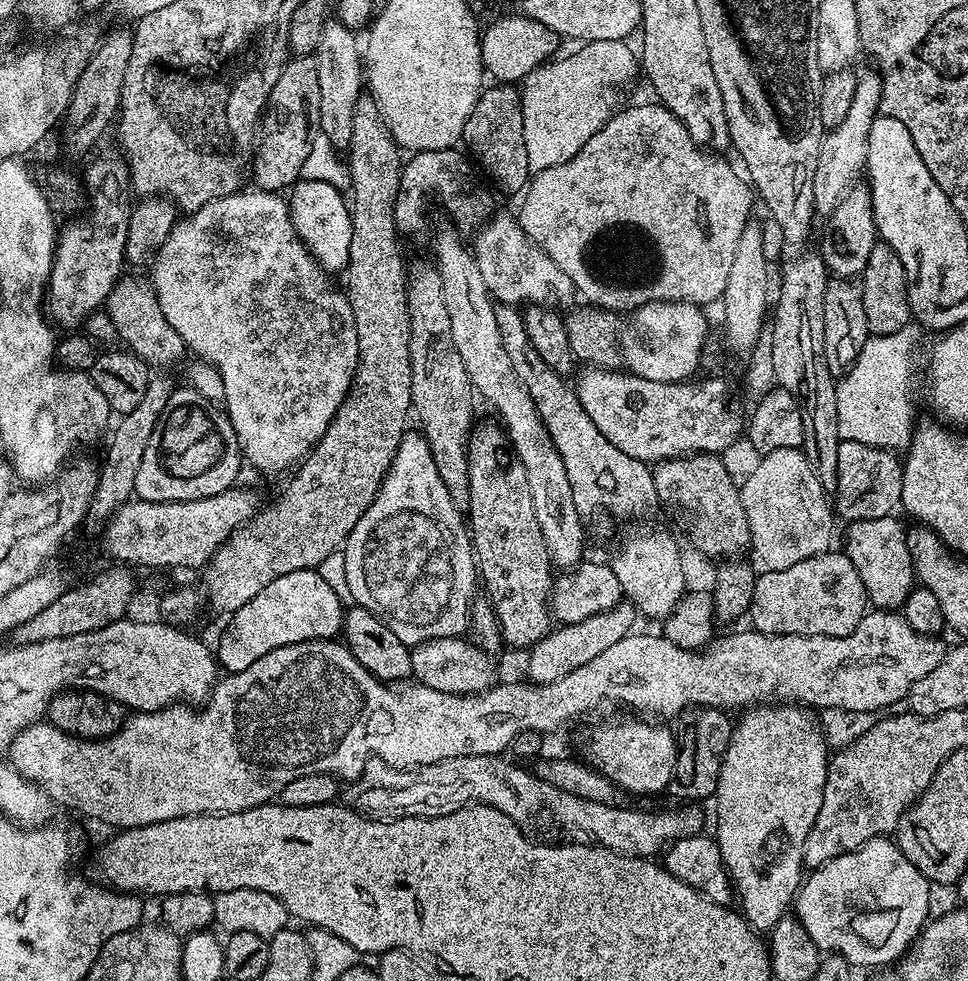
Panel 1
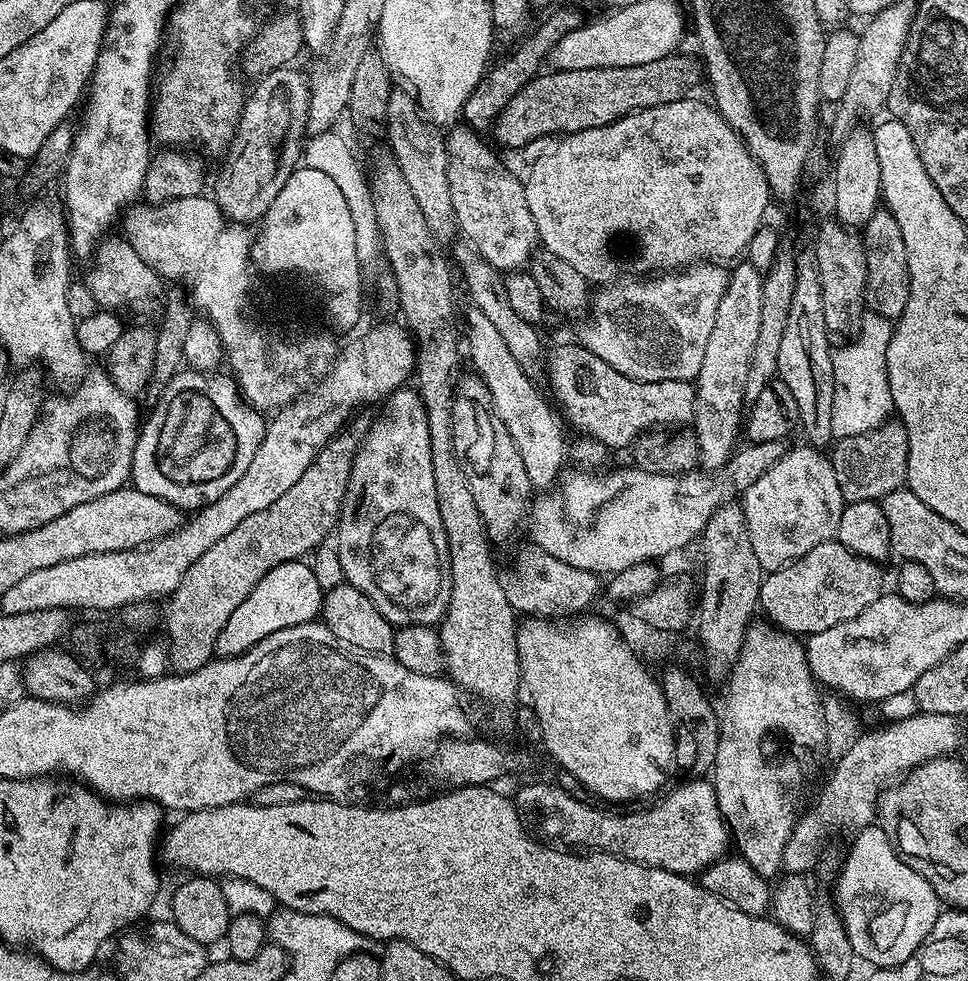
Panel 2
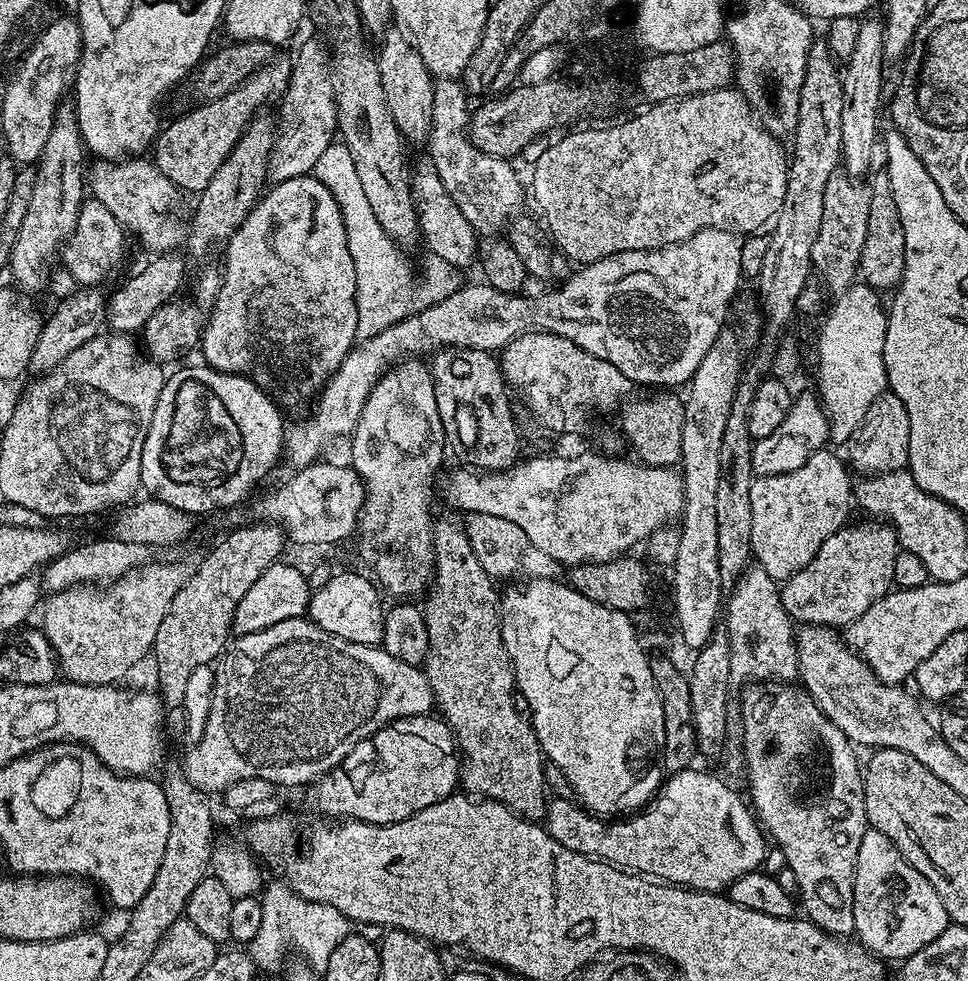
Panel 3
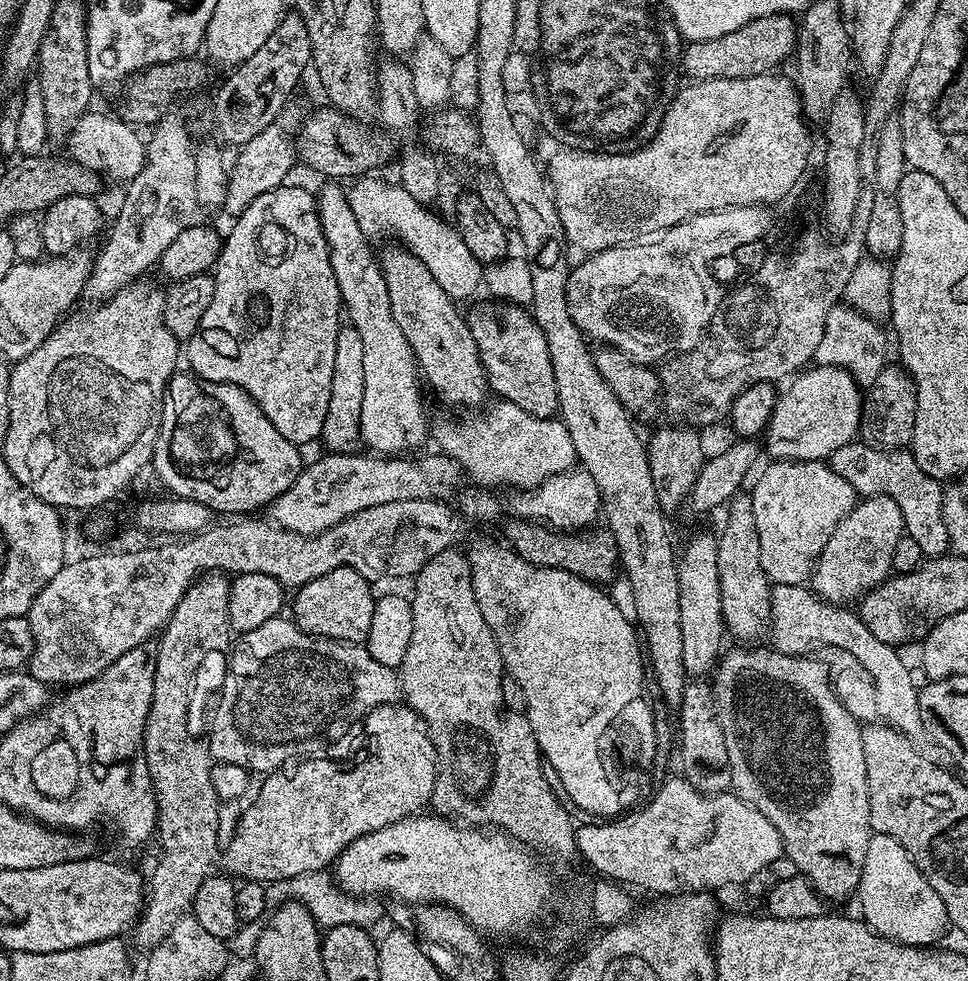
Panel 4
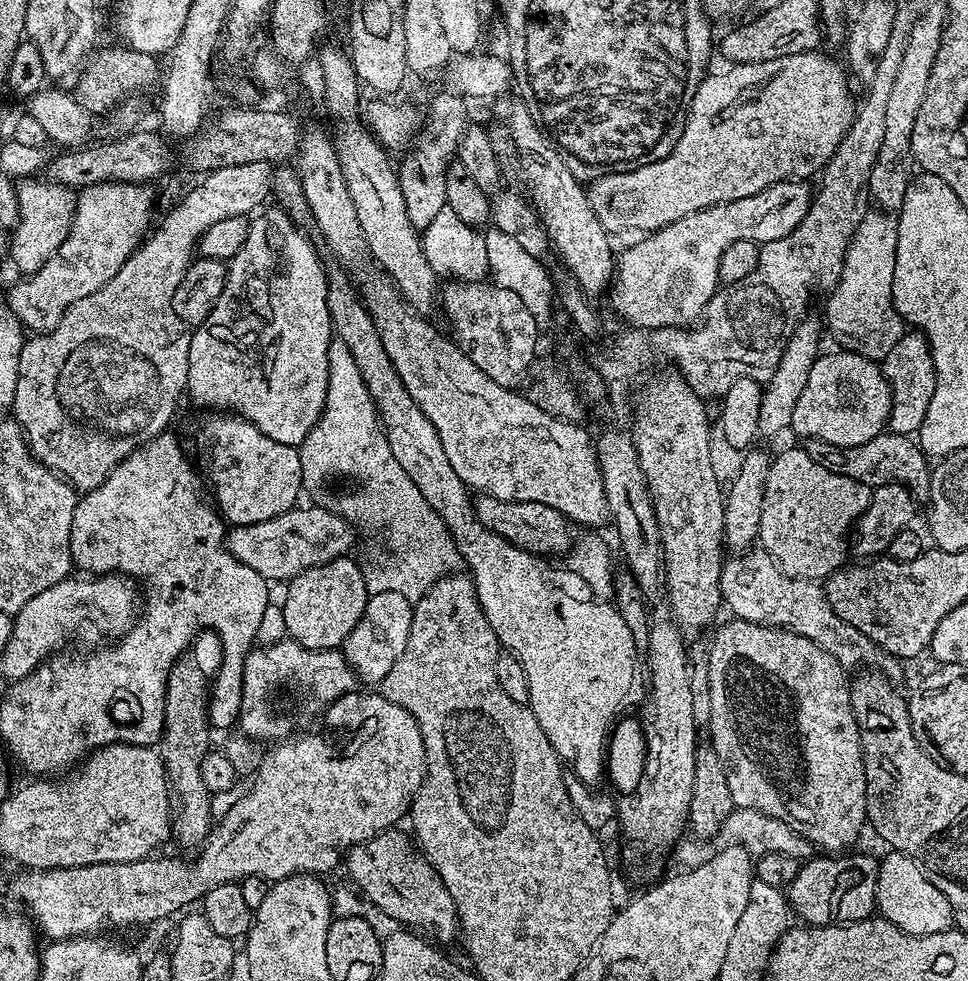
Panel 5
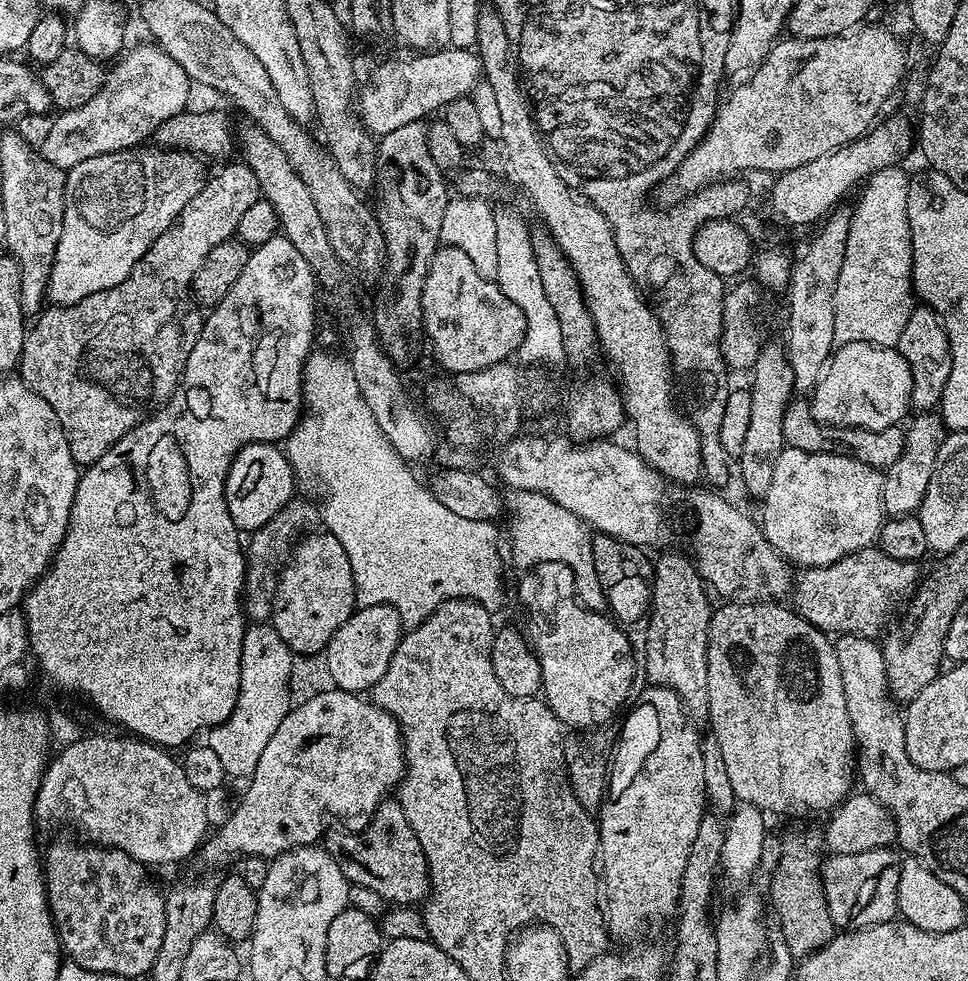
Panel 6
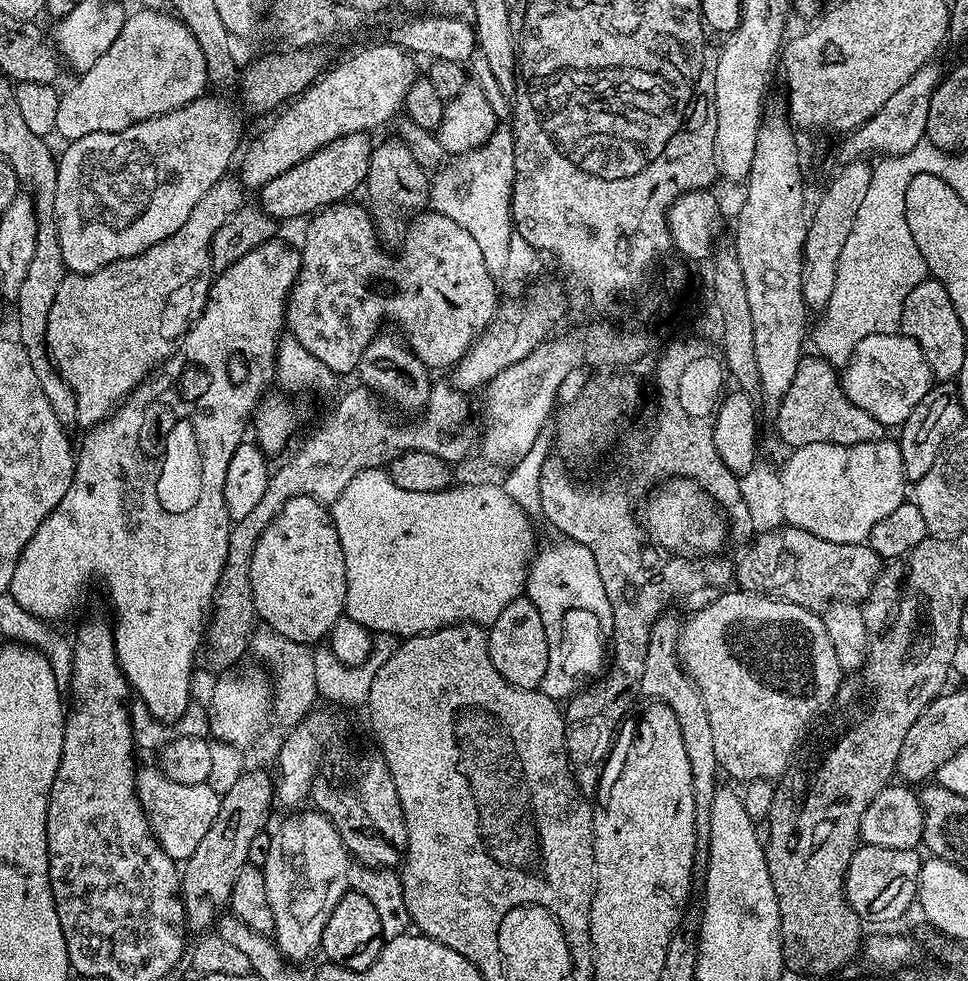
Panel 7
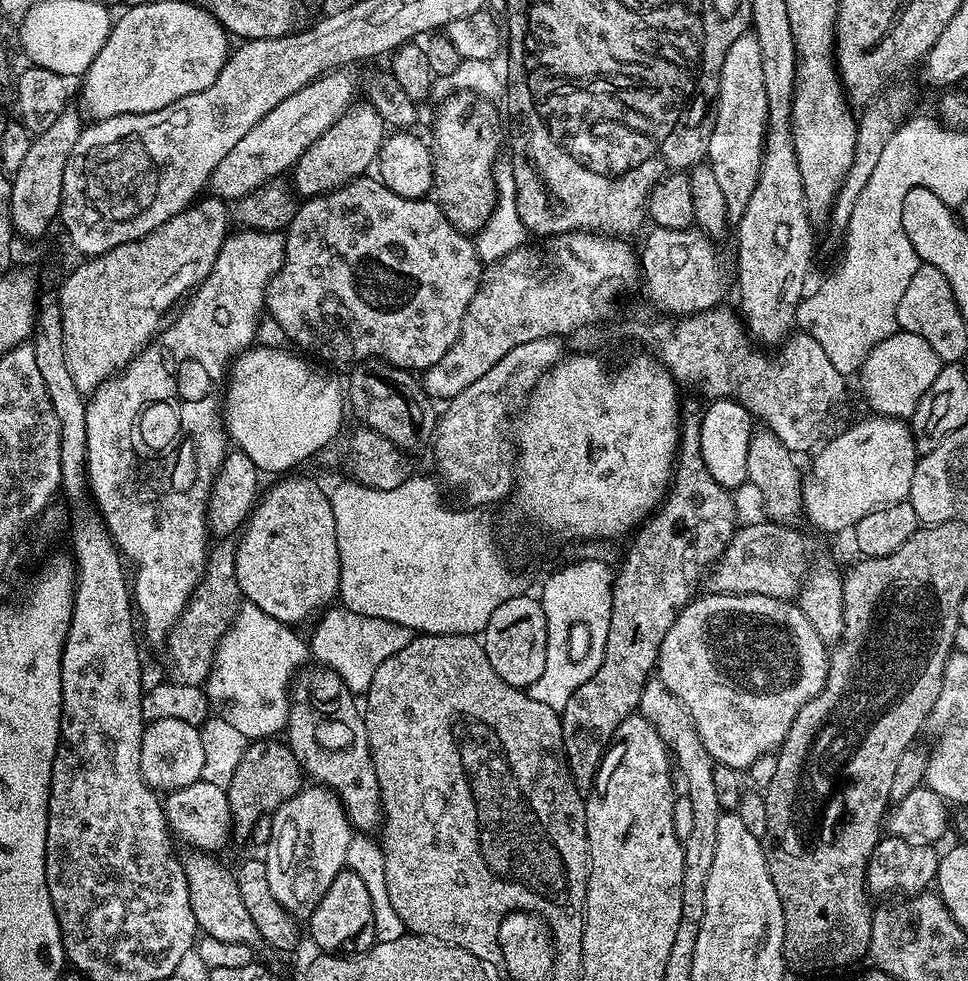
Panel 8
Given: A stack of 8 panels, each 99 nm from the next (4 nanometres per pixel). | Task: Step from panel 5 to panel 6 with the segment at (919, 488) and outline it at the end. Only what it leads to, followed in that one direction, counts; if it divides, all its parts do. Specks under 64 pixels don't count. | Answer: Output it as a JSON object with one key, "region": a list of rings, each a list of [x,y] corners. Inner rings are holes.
{"region":[[[793,399],[784,415],[784,442],[787,447],[806,450],[807,452],[830,452],[837,446],[841,453],[853,456],[855,460],[866,462],[872,468],[886,470],[902,454],[904,449],[905,429],[897,426],[887,428],[885,432],[868,432],[864,428],[829,427],[820,424],[812,416],[809,401]]]}

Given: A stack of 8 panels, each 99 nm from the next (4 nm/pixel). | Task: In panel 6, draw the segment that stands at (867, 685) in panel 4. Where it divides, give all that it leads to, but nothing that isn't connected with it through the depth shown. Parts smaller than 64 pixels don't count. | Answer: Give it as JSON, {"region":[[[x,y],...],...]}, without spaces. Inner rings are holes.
{"region":[[[692,486],[688,493],[684,496],[684,504],[686,507],[692,511],[692,520],[696,525],[692,528],[692,549],[690,549],[691,555],[694,557],[694,563],[698,571],[700,572],[700,577],[704,579],[705,585],[713,593],[721,592],[724,595],[724,598],[731,598],[736,602],[772,602],[777,598],[784,598],[780,596],[789,595],[790,589],[794,584],[794,572],[791,572],[789,561],[785,560],[783,556],[780,555],[779,552],[776,551],[774,546],[770,546],[770,542],[766,538],[766,534],[764,533],[763,527],[759,523],[756,524],[751,520],[750,517],[744,513],[745,509],[743,507],[736,507],[734,505],[729,504],[726,500],[721,496],[719,491],[714,490],[714,492],[707,492],[704,488],[696,488],[700,486]]]}

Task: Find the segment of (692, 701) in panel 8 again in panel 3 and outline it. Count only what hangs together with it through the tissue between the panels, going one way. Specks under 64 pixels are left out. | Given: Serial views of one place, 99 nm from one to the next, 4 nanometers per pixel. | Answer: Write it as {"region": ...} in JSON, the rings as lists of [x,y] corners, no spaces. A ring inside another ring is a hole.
{"region":[[[752,682],[743,689],[740,724],[744,727],[747,795],[763,831],[776,839],[784,855],[783,863],[796,876],[796,892],[802,912],[804,908],[803,915],[823,932],[848,938],[856,931],[852,903],[858,846],[862,846],[862,838],[870,827],[864,801],[864,773],[861,761],[856,761],[857,749],[852,741],[822,714],[807,690],[796,689],[796,686],[792,682]]]}

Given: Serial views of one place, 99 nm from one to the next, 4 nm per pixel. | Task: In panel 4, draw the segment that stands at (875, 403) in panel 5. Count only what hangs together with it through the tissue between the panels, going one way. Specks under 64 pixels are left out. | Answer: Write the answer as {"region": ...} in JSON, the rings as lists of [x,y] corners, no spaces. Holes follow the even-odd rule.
{"region":[[[816,364],[791,377],[788,386],[777,395],[774,414],[762,436],[763,447],[773,461],[827,461],[834,450],[857,439],[866,400],[861,385],[849,372],[838,366]]]}

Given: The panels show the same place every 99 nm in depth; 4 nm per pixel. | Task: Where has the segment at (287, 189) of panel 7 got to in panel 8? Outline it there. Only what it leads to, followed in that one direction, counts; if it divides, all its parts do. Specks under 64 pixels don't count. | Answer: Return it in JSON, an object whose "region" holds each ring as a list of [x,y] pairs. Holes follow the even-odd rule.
{"region":[[[368,101],[354,102],[344,112],[342,118],[330,126],[322,138],[311,144],[302,154],[302,158],[293,165],[292,181],[295,193],[302,198],[320,196],[323,192],[330,192],[340,188],[349,181],[359,179],[377,161],[380,148],[386,138],[385,122],[376,108]]]}

